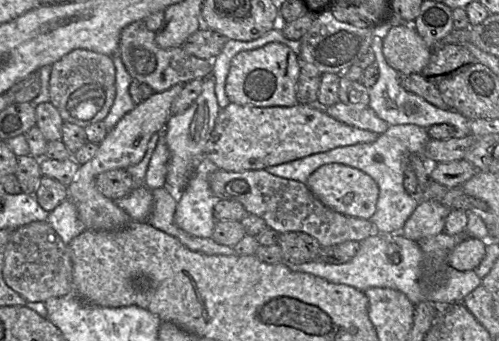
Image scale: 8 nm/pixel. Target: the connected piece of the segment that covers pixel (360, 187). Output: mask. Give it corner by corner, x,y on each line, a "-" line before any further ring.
327,163
317,168
305,184
323,205
338,213
369,220
376,211
379,188
371,176
357,168

